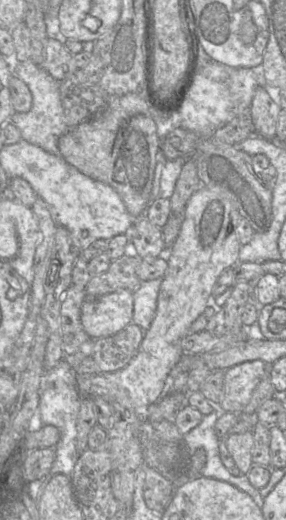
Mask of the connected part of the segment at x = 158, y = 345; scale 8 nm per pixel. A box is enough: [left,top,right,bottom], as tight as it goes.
[76,186,241,412]

